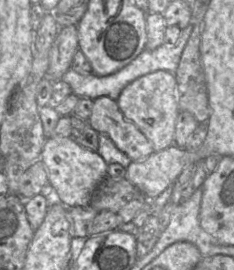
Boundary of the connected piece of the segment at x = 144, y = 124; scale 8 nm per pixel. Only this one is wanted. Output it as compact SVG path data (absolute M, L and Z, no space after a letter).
M158 70L137 78L123 88L116 103L124 118L143 133L154 151L164 150L174 143L175 123L179 112L174 74Z

